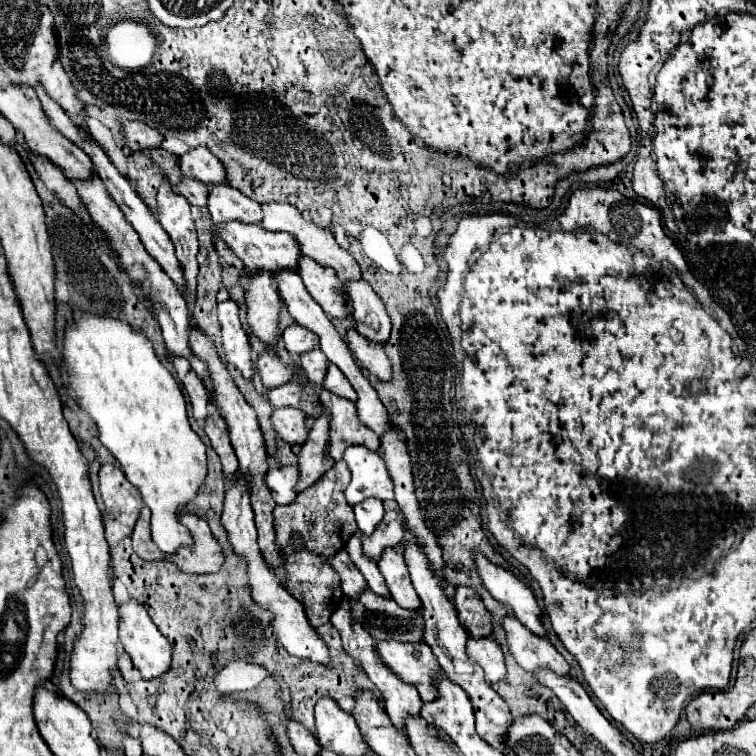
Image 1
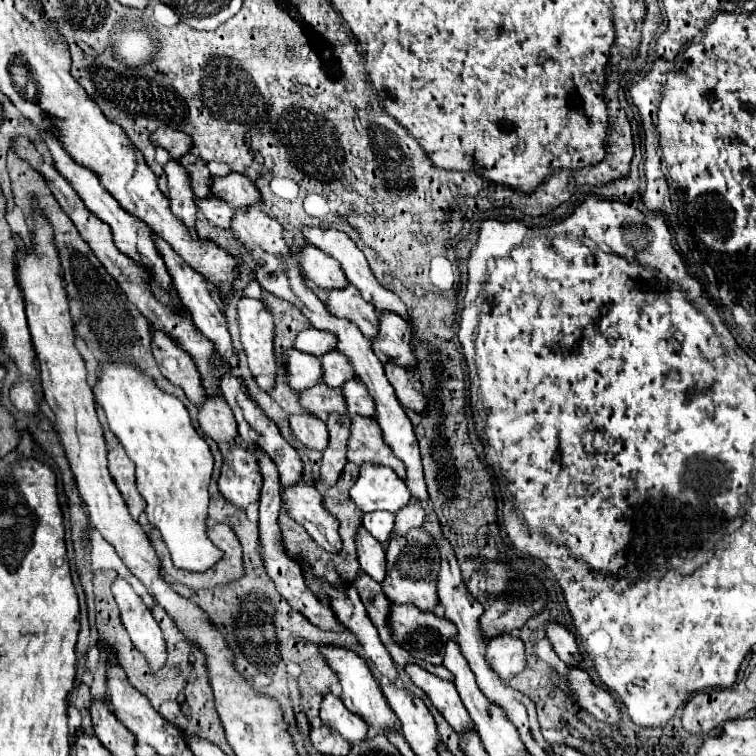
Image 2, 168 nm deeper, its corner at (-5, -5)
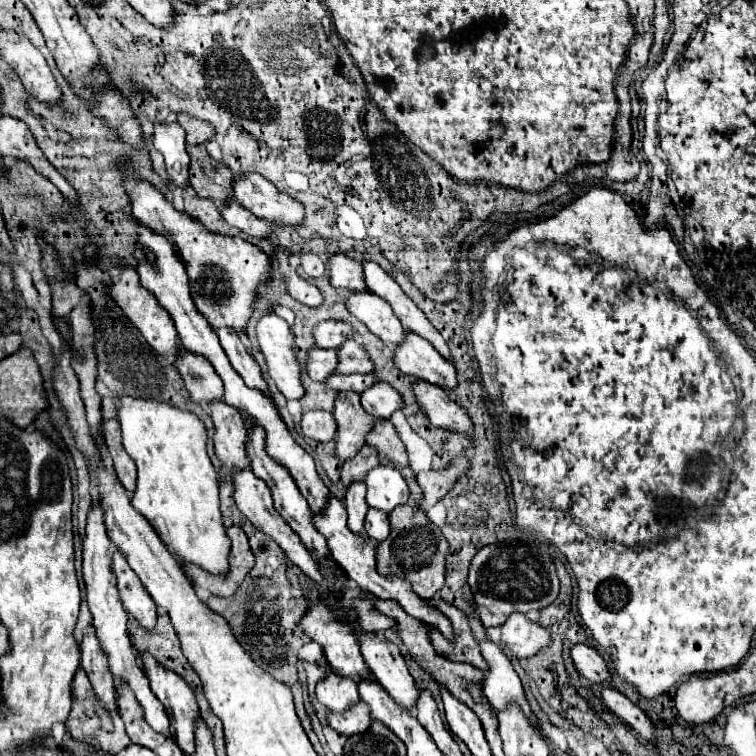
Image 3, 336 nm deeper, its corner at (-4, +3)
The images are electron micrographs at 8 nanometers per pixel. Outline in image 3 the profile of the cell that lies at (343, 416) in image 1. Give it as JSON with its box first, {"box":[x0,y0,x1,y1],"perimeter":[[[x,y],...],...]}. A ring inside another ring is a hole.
{"box":[365,419,419,501],"perimeter":[[[377,419],[371,427],[371,431],[365,437],[365,445],[379,449],[377,451],[379,463],[395,467],[403,475],[403,479],[407,481],[407,485],[411,489],[411,499],[413,501],[419,499],[419,485],[415,483],[415,475],[413,475],[413,471],[409,467],[409,461],[407,461],[405,445],[401,443],[393,423],[387,421],[387,419]]]}

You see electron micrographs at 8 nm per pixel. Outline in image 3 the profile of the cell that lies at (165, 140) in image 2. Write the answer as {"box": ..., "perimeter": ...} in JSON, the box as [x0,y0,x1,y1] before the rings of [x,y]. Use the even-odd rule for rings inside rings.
{"box":[177,113,213,145],"perimeter":[[[179,113],[177,123],[185,129],[187,133],[187,143],[197,145],[197,143],[207,143],[213,137],[213,127],[201,119],[193,119],[189,115]]]}

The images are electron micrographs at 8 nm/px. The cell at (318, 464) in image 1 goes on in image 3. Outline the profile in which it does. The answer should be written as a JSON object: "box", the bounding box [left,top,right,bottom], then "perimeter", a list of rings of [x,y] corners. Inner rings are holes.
{"box":[333,391,371,463],"perimeter":[[[345,391],[335,399],[333,417],[337,421],[337,443],[335,457],[343,463],[355,457],[363,447],[363,435],[371,427],[371,415],[367,415],[359,403],[359,393]]]}

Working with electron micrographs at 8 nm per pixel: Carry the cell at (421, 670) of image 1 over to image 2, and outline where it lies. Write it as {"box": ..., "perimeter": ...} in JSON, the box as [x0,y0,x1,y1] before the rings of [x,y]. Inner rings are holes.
{"box":[406,665,474,735],"perimeter":[[[406,665],[406,673],[432,701],[432,705],[442,713],[442,717],[450,723],[450,727],[462,735],[464,731],[474,729],[472,721],[468,719],[468,711],[462,705],[462,699],[454,687],[454,683],[438,679],[436,675],[424,671],[418,665]]]}

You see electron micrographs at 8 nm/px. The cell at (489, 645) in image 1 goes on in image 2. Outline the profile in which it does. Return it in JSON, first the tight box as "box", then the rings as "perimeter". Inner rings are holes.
{"box":[488,635,526,679],"perimeter":[[[500,635],[488,641],[488,663],[492,669],[502,677],[508,679],[518,675],[526,667],[526,651],[520,637],[514,635]]]}

